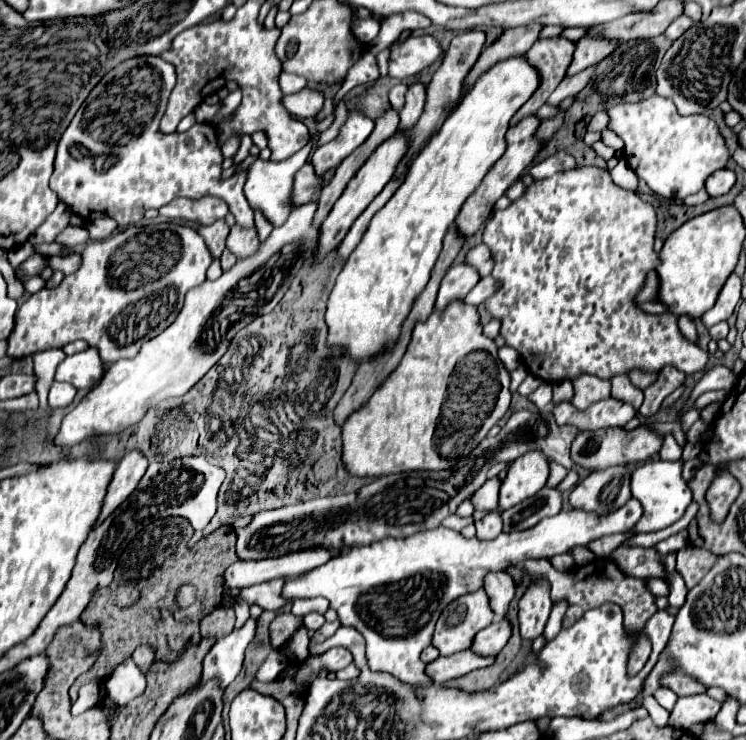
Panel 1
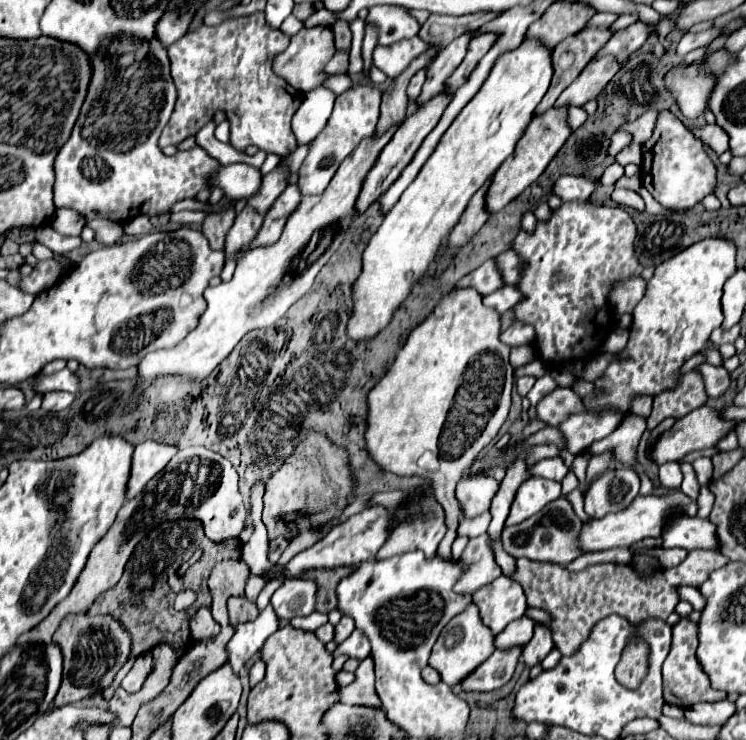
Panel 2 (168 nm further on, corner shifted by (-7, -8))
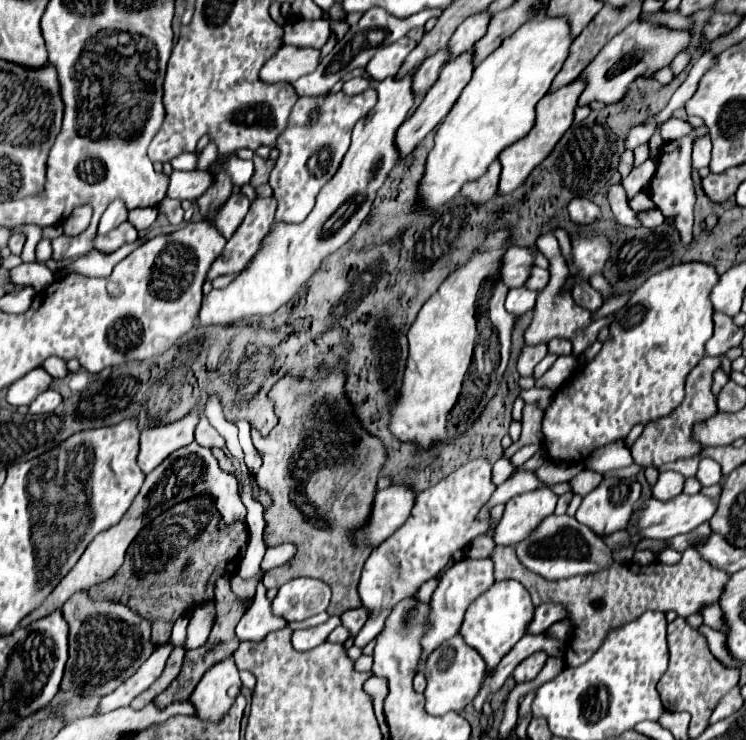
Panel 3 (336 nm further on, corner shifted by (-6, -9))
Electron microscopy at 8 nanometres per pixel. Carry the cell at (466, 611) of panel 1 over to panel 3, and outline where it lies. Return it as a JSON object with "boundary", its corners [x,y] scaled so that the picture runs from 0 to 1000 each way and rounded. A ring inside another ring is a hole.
{"boundary":[[[613,857],[605,865],[594,868],[570,895],[570,916],[572,916],[572,930],[570,930],[570,959],[578,968],[591,968],[599,962],[618,962],[626,951],[634,949],[639,941],[647,916],[650,916],[650,897],[647,889],[629,876],[621,862]]]}

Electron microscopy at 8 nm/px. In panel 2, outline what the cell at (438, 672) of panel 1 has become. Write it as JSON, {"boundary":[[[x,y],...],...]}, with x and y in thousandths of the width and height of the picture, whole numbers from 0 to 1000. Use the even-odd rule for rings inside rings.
{"boundary":[[[686,874],[681,880],[665,877],[660,882],[660,888],[654,888],[649,896],[643,896],[643,901],[638,901],[638,907],[633,907],[633,912],[627,912],[627,918],[622,918],[622,923],[617,923],[617,928],[622,934],[670,931],[689,912],[694,888],[697,888],[697,874]]]}

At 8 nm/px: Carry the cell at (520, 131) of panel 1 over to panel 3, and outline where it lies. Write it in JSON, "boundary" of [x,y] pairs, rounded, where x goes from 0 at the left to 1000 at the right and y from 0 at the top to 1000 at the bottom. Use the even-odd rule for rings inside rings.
{"boundary":[[[773,105],[765,114],[747,119],[741,124],[736,124],[733,130],[728,130],[728,135],[723,135],[720,165],[712,173],[712,178],[701,189],[693,189],[690,195],[685,195],[685,200],[680,200],[680,205],[674,205],[674,211],[669,211],[672,224],[674,224],[672,243],[669,243],[669,259],[672,262],[682,262],[690,254],[696,254],[704,246],[704,241],[712,235],[712,230],[736,211],[736,205],[749,192],[749,186],[763,176],[763,170],[768,165],[768,151],[771,151],[773,135],[776,135],[782,119],[784,119],[784,108]]]}

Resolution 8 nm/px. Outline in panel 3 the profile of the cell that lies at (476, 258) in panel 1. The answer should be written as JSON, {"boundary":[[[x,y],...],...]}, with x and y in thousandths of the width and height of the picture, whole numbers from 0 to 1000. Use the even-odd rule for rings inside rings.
{"boundary":[[[717,359],[717,362],[712,365],[712,376],[709,376],[709,381],[706,381],[706,389],[725,395],[725,392],[733,386],[733,381],[736,381],[736,368],[728,365],[728,362],[723,362],[723,359]]]}

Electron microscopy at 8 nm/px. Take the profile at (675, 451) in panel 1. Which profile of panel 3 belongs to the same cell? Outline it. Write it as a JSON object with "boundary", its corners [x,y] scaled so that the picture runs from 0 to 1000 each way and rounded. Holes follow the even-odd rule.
{"boundary":[[[886,638],[881,654],[875,657],[875,673],[899,676],[916,665],[918,646],[908,638]]]}

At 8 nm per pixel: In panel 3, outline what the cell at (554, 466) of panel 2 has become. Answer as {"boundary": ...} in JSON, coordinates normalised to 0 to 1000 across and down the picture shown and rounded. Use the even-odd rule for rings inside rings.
{"boundary":[[[782,635],[776,638],[763,654],[768,657],[768,665],[776,670],[784,670],[787,665],[792,665],[798,657],[803,657],[808,649],[808,641],[798,641],[792,635]]]}

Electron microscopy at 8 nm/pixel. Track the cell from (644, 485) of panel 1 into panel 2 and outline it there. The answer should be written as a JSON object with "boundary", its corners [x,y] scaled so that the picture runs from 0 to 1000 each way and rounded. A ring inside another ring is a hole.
{"boundary":[[[938,699],[917,701],[901,701],[901,712],[890,718],[887,723],[890,739],[914,739],[914,742],[960,742],[962,728],[960,728],[960,712],[952,704],[941,704]]]}

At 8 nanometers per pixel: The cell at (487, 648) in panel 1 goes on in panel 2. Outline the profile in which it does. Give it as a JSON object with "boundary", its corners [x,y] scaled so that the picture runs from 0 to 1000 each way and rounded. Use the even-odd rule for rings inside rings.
{"boundary":[[[697,834],[686,839],[670,858],[662,861],[662,874],[676,880],[681,874],[702,874],[713,864],[716,839],[708,834]]]}

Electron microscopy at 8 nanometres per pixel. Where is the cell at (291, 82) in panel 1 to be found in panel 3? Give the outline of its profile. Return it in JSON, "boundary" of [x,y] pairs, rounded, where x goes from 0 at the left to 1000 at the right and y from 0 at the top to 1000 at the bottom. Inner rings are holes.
{"boundary":[[[471,105],[460,114],[460,124],[468,127],[468,130],[476,130],[476,127],[484,127],[495,119],[495,108],[492,105]]]}

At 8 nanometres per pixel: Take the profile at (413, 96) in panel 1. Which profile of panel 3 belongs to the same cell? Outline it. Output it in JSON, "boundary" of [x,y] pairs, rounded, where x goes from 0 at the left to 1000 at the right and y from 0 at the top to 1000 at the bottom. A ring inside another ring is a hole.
{"boundary":[[[645,14],[613,35],[610,46],[602,54],[602,68],[605,68],[607,78],[637,62],[637,57],[647,49],[647,43],[653,43],[655,27],[658,27],[658,16]]]}

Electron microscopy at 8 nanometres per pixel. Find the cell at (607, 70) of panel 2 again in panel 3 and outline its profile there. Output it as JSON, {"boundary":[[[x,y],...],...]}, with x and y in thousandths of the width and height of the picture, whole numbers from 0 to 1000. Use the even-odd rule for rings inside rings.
{"boundary":[[[849,27],[835,43],[830,43],[782,95],[779,105],[787,108],[787,119],[776,132],[779,143],[787,143],[798,135],[808,141],[824,141],[838,132],[843,114],[854,105],[875,105],[873,92],[894,92],[902,78],[916,70],[926,57],[926,46],[918,41],[899,41],[889,32],[873,32],[867,27]]]}

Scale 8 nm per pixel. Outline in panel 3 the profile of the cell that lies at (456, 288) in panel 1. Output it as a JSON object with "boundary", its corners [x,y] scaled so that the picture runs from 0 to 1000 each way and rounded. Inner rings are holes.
{"boundary":[[[685,332],[674,349],[672,373],[682,389],[704,386],[717,359],[717,332]]]}

